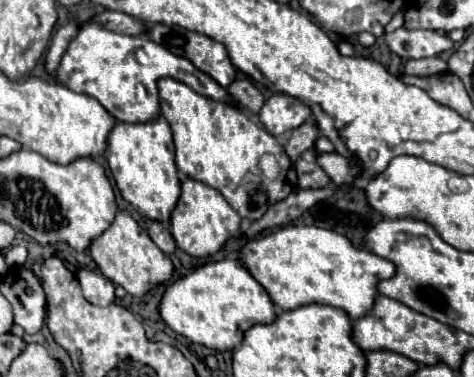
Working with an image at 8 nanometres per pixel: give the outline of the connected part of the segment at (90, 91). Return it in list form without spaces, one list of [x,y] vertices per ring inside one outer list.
[[[87,21],[81,25],[79,35],[69,43],[57,67],[59,83],[63,83],[75,93],[83,93],[97,99],[109,111],[109,115],[125,123],[145,123],[159,115],[157,81],[161,77],[177,79],[205,97],[231,103],[227,91],[217,85],[209,75],[199,71],[189,59],[173,55],[165,47],[153,43],[149,37],[121,35],[109,31],[97,21]]]

